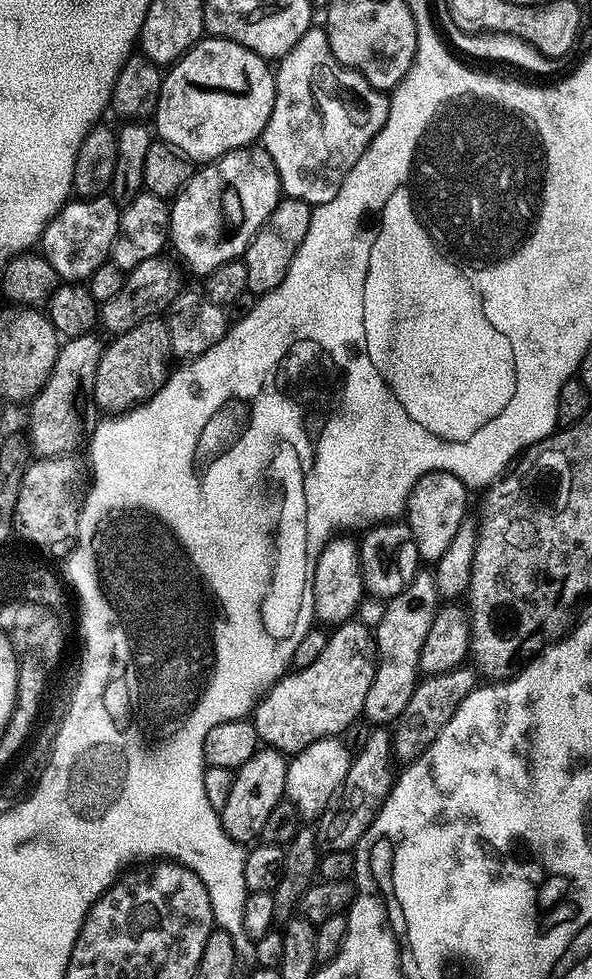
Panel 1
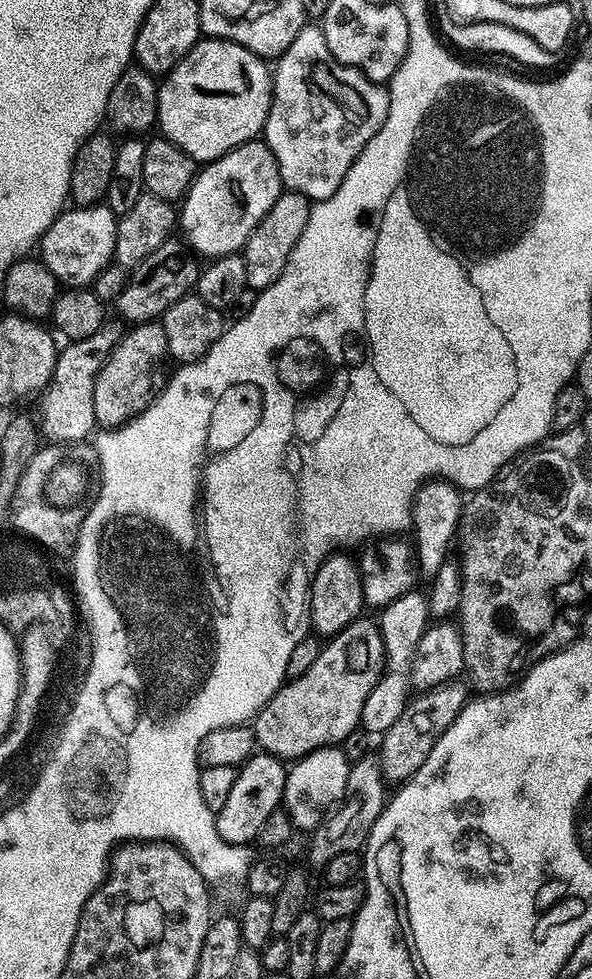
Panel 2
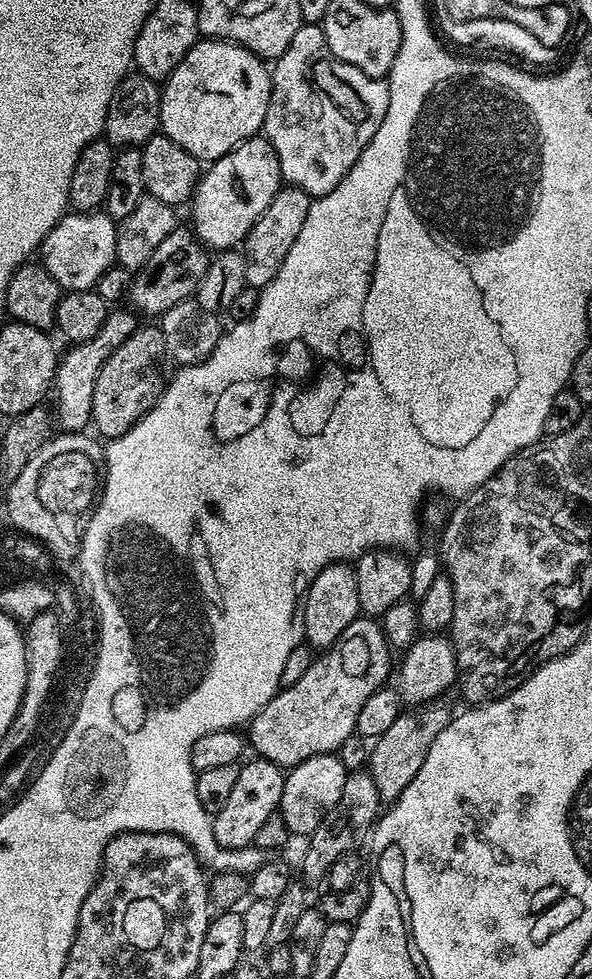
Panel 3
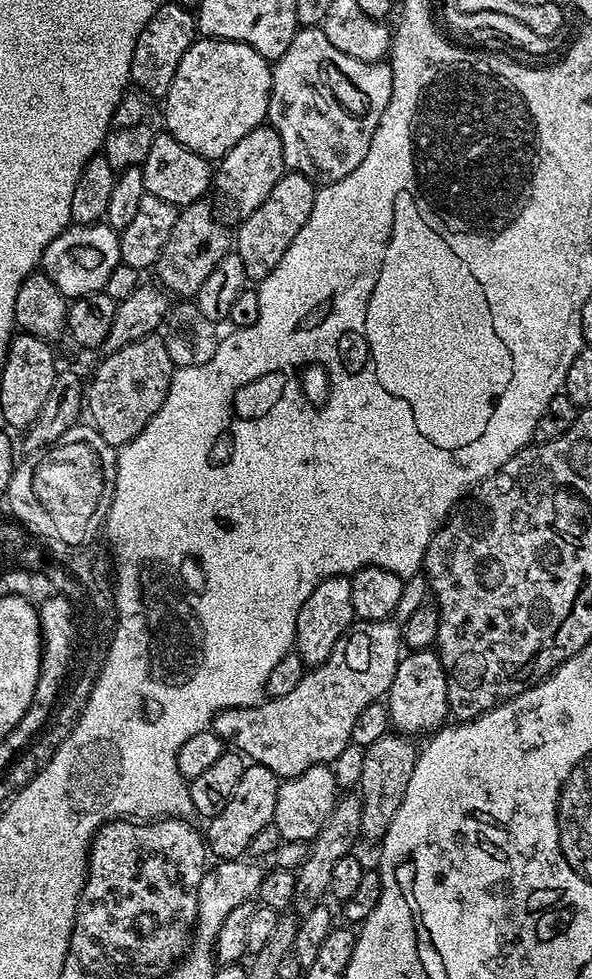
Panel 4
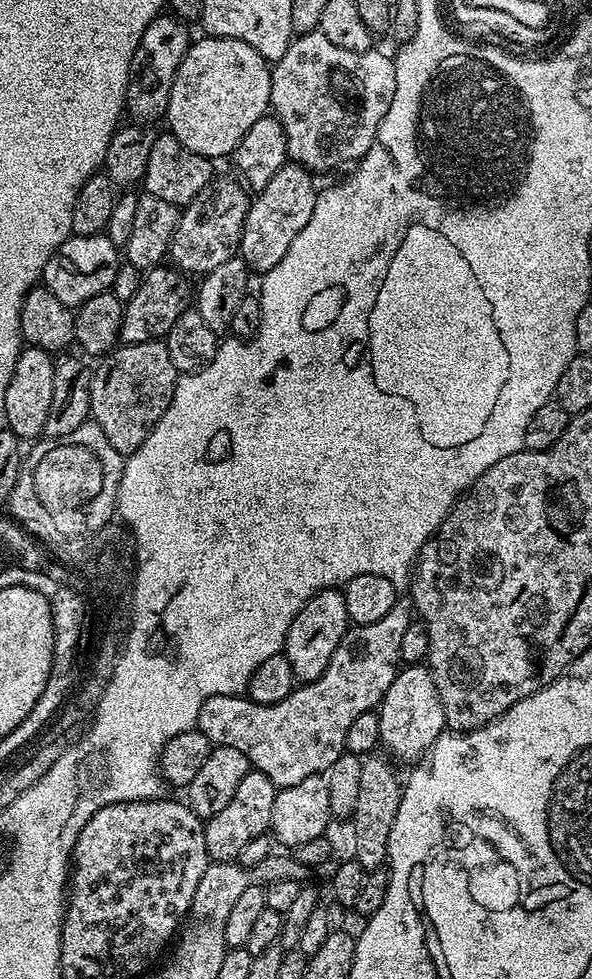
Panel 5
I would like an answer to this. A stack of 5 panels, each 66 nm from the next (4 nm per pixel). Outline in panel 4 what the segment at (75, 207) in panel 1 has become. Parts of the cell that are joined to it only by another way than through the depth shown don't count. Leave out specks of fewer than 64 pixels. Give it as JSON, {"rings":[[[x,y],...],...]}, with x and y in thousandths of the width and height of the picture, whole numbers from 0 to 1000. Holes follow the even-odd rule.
{"rings":[[[181,228],[122,229],[108,234],[78,255],[68,265],[71,276],[117,304],[150,302],[160,298],[176,297],[179,288],[186,288],[186,279],[203,268],[203,243]]]}

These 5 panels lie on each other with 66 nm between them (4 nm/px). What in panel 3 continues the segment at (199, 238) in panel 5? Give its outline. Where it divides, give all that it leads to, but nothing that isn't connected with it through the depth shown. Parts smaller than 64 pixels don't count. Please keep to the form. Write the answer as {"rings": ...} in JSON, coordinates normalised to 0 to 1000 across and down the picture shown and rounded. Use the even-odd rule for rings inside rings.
{"rings":[[[299,231],[297,234],[284,240],[280,247],[274,247],[274,251],[267,251],[267,255],[260,255],[260,259],[253,259],[253,268],[247,268],[247,272],[242,276],[228,279],[223,292],[216,295],[213,306],[231,320],[245,319],[250,323],[269,325],[277,322],[280,317],[287,317],[287,313],[301,313],[301,308],[323,306],[329,303],[331,293],[341,288],[341,284],[348,280],[348,276],[353,272],[355,257],[319,234],[318,237],[311,234],[311,231]]]}

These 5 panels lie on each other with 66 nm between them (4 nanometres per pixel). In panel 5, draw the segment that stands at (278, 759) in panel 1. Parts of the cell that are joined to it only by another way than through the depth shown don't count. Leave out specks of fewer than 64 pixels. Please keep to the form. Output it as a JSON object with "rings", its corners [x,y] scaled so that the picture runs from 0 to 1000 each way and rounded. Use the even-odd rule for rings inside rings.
{"rings":[[[421,787],[416,795],[409,795],[395,815],[389,815],[389,820],[368,827],[368,831],[356,834],[345,843],[353,879],[367,883],[394,882],[427,856],[444,854],[454,849],[468,808],[463,799],[456,799],[449,791]]]}

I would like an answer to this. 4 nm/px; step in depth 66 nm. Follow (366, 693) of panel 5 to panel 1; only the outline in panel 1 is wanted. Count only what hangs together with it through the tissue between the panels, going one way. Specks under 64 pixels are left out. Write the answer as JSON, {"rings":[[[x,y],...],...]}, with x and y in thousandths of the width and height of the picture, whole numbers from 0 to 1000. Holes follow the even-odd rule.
{"rings":[[[596,631],[573,638],[556,649],[554,659],[551,664],[544,664],[542,670],[530,672],[524,680],[500,682],[475,691],[434,715],[429,724],[432,749],[451,763],[481,770],[498,770],[524,762],[524,758],[537,758],[546,752],[573,753],[593,740],[610,734],[618,708],[625,706],[625,697],[632,697],[635,687],[635,655],[630,642],[605,634]]]}

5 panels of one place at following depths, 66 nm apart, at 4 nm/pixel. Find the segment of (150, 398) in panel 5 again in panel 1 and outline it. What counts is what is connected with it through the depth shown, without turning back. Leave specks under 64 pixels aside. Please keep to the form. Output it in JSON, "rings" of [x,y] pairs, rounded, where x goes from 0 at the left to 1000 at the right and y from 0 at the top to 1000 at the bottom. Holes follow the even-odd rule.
{"rings":[[[282,326],[242,327],[233,333],[184,348],[169,362],[159,386],[159,407],[164,418],[176,420],[177,417],[177,422],[199,423],[252,409],[284,387],[287,383],[284,368],[289,369],[292,363]]]}

